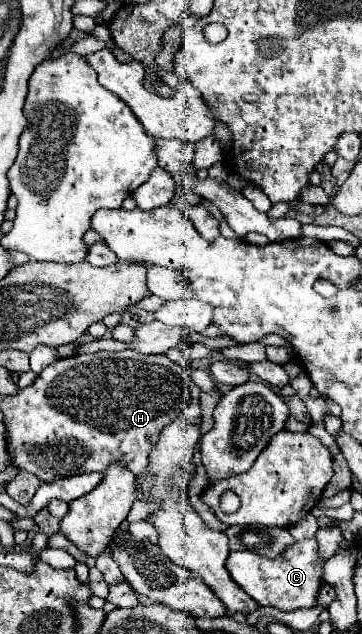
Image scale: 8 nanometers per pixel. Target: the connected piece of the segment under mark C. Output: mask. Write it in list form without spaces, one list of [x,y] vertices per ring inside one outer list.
[[[303,539],[279,553],[273,561],[253,551],[231,551],[227,559],[227,571],[231,579],[251,597],[257,605],[271,605],[281,611],[295,611],[303,607],[315,607],[317,595],[323,585],[325,559],[319,555],[317,539]]]

